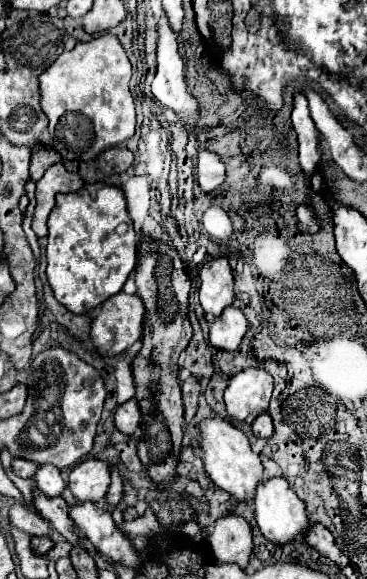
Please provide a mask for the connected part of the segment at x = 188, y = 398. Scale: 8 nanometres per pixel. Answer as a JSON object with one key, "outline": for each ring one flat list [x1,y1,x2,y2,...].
{"outline":[[191,375,181,383,181,395,183,395,183,407,185,407,185,421,189,423,197,413,197,397,201,393,201,387,197,385,197,379]]}

